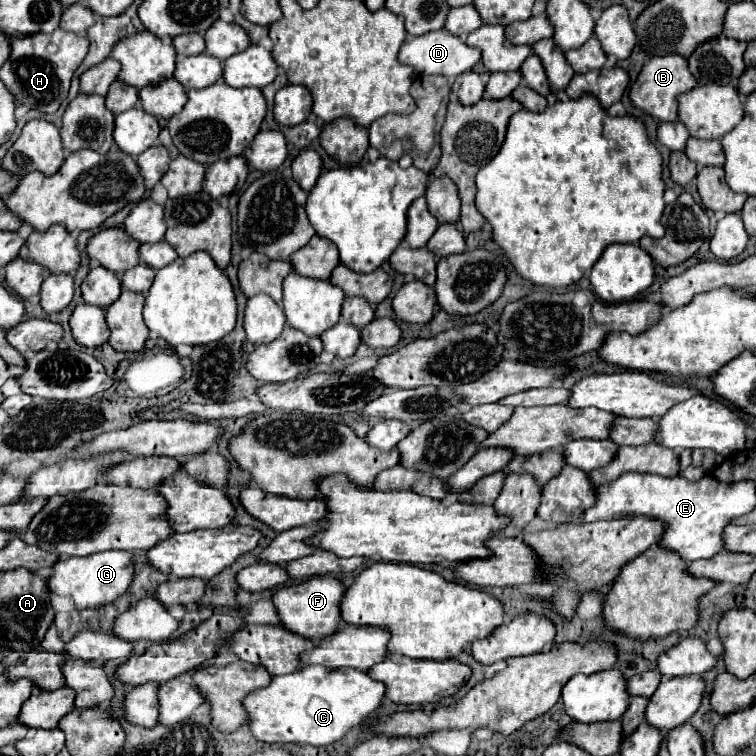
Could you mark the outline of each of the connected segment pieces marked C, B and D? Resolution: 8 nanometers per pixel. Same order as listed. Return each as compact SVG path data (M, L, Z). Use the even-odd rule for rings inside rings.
M304 666L304 670L296 670L292 674L274 676L266 688L254 690L244 698L244 710L248 714L250 732L256 740L266 744L292 744L304 742L310 746L328 746L340 740L352 726L360 724L366 716L370 716L384 698L384 684L370 680L366 672L354 668L338 668L326 670L324 666Z
M672 52L668 56L652 56L642 66L642 70L638 74L638 80L630 88L630 100L636 108L640 108L642 112L654 116L660 122L674 122L674 120L678 120L676 98L680 94L692 90L694 86L696 86L696 78L688 70L688 58L686 56L680 56L676 52Z
M448 30L428 32L416 38L408 38L400 50L400 62L414 66L416 74L440 74L448 80L454 80L462 72L472 70L472 66L480 60L480 50L464 44L462 38L452 36Z

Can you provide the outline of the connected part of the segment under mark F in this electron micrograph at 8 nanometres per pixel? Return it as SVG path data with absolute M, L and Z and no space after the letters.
M320 576L320 578L308 578L304 582L294 582L288 586L282 586L274 592L272 596L272 604L278 612L280 618L280 626L284 626L286 630L308 638L312 642L320 642L324 638L328 638L330 634L336 632L338 624L342 622L340 618L340 600L344 594L344 586L328 576Z

